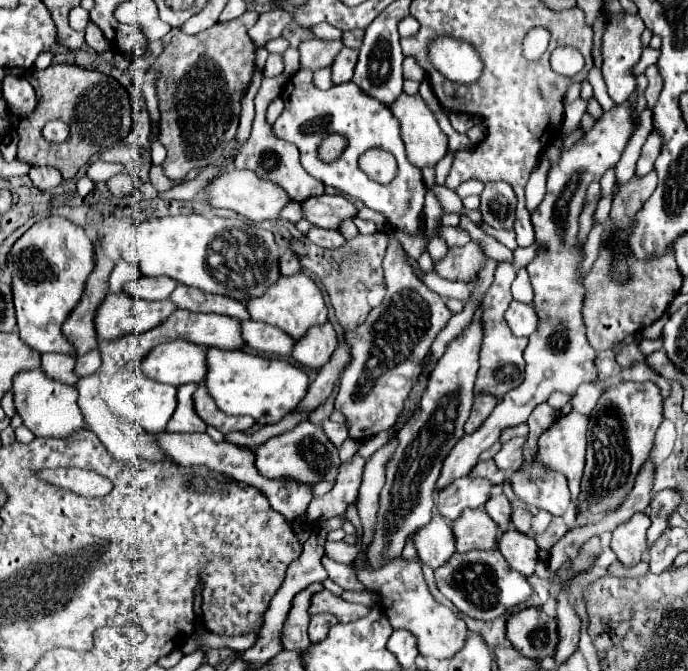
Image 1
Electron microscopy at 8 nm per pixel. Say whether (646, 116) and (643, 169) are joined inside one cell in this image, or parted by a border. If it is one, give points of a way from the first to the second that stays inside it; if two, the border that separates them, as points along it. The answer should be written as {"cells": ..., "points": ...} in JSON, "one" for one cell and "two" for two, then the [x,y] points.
{"cells":"two","points":[[636,175],[636,164],[639,160],[639,157],[641,156],[643,145],[645,144],[647,137],[651,134],[651,131],[654,128]]}

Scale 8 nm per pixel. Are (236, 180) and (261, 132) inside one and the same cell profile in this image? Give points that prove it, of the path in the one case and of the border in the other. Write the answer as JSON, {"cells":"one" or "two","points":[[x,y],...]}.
{"cells":"two","points":[[233,167],[252,171],[261,179],[275,182],[276,186],[281,186],[290,195],[292,200]]}

